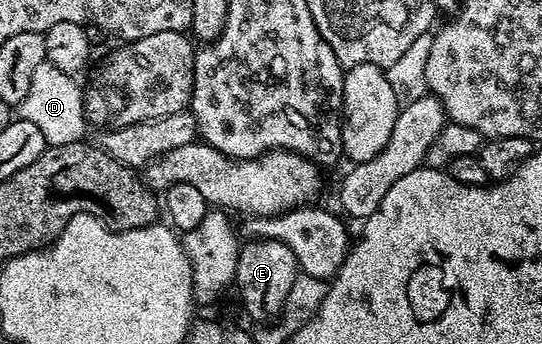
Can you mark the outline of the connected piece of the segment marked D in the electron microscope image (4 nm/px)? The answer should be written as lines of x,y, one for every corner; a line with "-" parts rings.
47,60
42,61
32,73
28,95
17,106
16,111
21,120
39,128
47,146
67,146
68,143
79,141
85,136
83,133
88,122
85,116
84,89
77,81
73,74
60,71

